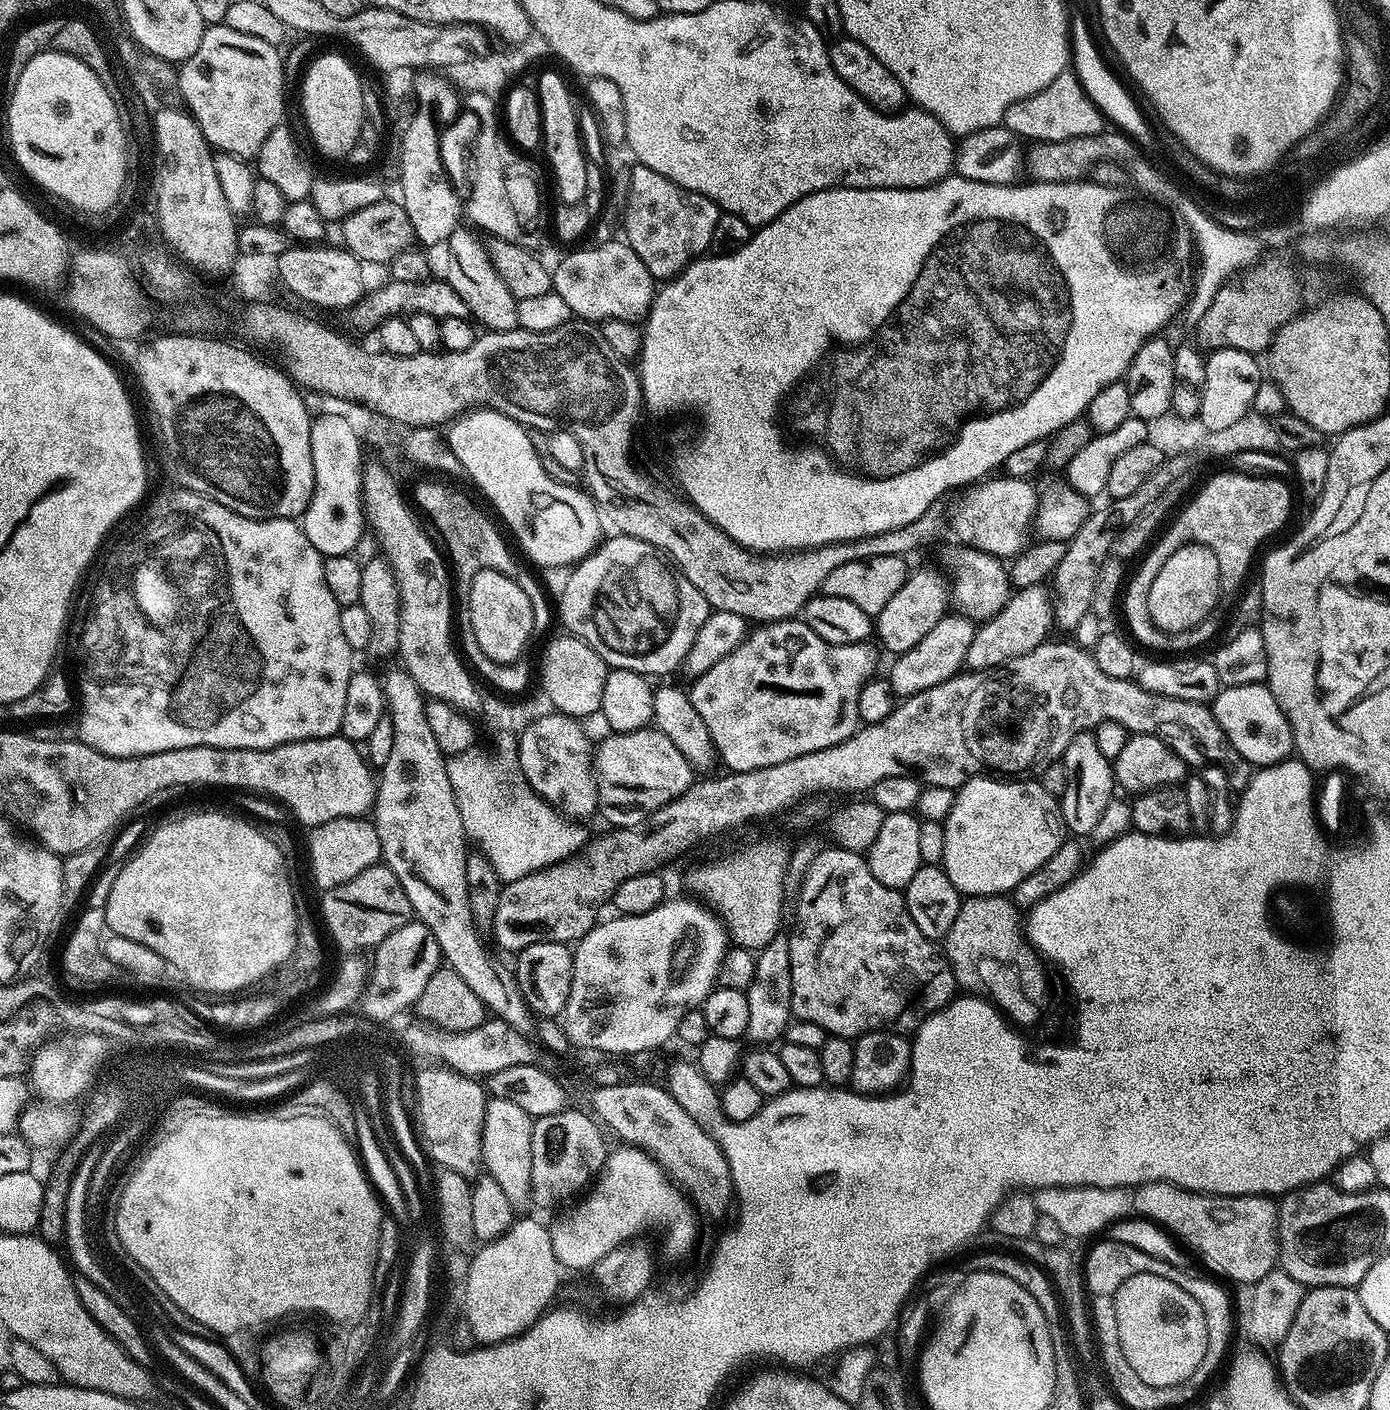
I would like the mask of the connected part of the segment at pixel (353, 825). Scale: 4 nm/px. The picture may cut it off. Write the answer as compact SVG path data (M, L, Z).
M358 816L334 818L311 829L307 835L308 864L312 867L312 880L320 890L342 886L342 882L350 882L350 878L358 878L362 870L381 863L378 830L371 819Z

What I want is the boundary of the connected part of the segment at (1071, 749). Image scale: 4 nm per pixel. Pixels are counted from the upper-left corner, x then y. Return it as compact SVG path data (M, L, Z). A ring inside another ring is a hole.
M1092 732L1078 734L1066 746L1062 763L1066 770L1066 790L1059 797L1060 812L1064 816L1064 826L1076 836L1088 836L1100 824L1108 803L1112 800L1114 789L1114 764L1098 751L1098 742Z

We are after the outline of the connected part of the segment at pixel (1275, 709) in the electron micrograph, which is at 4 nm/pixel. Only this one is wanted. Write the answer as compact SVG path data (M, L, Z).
M1267 683L1221 687L1210 707L1218 726L1222 726L1222 734L1230 738L1230 746L1234 746L1234 750L1238 750L1238 754L1242 754L1248 764L1267 766L1287 760L1293 755L1290 722L1286 714L1282 714Z

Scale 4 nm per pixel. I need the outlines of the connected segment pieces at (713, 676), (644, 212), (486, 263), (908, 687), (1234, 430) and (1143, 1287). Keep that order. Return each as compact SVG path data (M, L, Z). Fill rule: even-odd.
M800 618L764 622L757 628L760 629L757 632L756 629L751 631L733 652L726 654L726 658L722 658L722 662L714 662L710 670L706 670L691 681L690 695L694 710L702 714L702 722L706 722L708 737L712 739L712 747L716 750L719 763L724 763L728 772L749 772L750 770L762 770L766 766L778 766L778 762L790 762L790 758L802 758L802 754L814 754L818 750L826 750L853 736L861 723L858 714L858 694L861 693L861 686L867 680L873 679L875 673L872 671L876 668L876 660L872 657L867 643L831 644L818 638L818 634L814 634L814 630L810 630L810 626Z
M642 163L634 164L632 170L622 232L634 254L650 270L653 281L667 282L713 247L712 235L721 210L710 198L654 174Z
M461 226L450 234L446 251L448 251L448 273L446 279L450 286L468 306L469 313L487 331L509 332L518 327L518 306L514 294L510 290L498 270L495 269L491 254L479 231L468 226ZM477 316L477 317L476 317ZM480 320L481 321L480 321Z
M945 614L938 626L934 626L934 630L930 630L930 634L918 642L918 646L910 646L910 650L899 653L893 659L896 661L893 662L892 669L886 672L886 678L897 697L913 696L922 690L931 690L965 667L966 650L970 650L970 642L974 642L977 625L967 614L952 615Z
M1168 413L1148 421L1148 444L1162 450L1165 456L1182 456L1198 452L1208 456L1232 456L1244 452L1273 452L1278 450L1278 438L1271 421L1262 415L1248 413L1223 430L1206 430L1199 417L1182 417Z
M1156 1276L1128 1280L1120 1288L1116 1321L1122 1354L1146 1386L1178 1386L1198 1370L1204 1354L1204 1320L1200 1320L1200 1308L1168 1280L1156 1280Z

